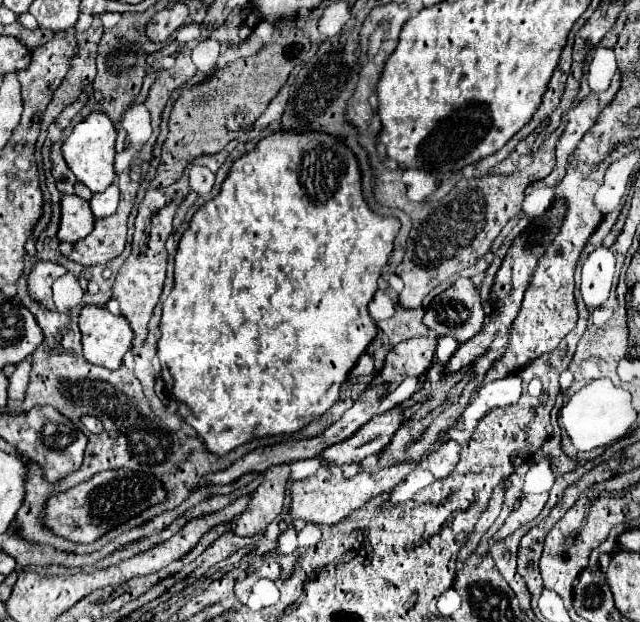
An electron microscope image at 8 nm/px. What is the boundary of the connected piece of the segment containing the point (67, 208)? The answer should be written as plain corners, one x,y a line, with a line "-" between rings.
77,194
63,196
61,198
61,226
57,232
57,238
61,242
79,242
85,238
95,224
95,216
89,208
89,202
79,198

